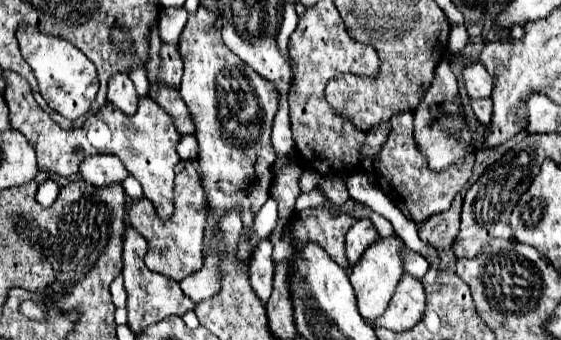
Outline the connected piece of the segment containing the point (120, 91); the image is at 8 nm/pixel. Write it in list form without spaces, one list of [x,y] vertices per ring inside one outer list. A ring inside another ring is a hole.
[[[114,74],[108,82],[108,102],[112,102],[126,116],[136,114],[138,110],[138,94],[128,74]]]

